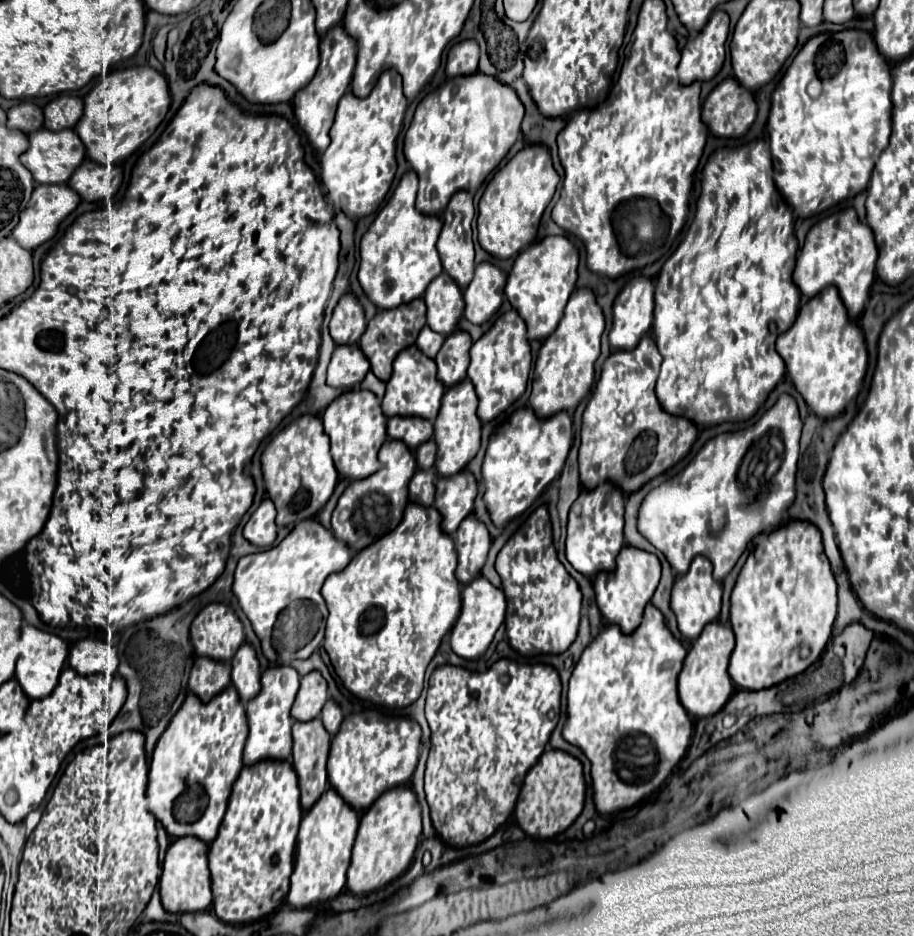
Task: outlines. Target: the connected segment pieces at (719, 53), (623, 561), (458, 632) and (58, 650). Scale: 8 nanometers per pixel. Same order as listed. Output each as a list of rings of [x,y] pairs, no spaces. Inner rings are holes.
[[[715,11],[701,33],[687,41],[681,51],[681,63],[677,67],[679,81],[689,85],[693,81],[707,81],[715,77],[725,61],[725,41],[729,35],[729,15]]]
[[[625,545],[617,555],[617,567],[613,571],[601,571],[593,579],[595,593],[599,591],[599,611],[609,621],[621,627],[623,633],[631,633],[641,623],[641,615],[649,599],[653,597],[661,577],[661,563],[653,553]]]
[[[479,575],[469,585],[465,585],[463,587],[463,609],[461,609],[461,615],[455,623],[455,627],[451,629],[451,637],[449,637],[451,649],[459,657],[465,657],[465,659],[481,657],[487,651],[489,643],[493,641],[495,631],[499,629],[499,625],[505,619],[505,605],[507,603],[505,603],[503,589],[491,585],[489,579],[485,579],[483,575]]]
[[[23,625],[21,627],[21,655],[17,659],[15,679],[25,689],[27,697],[43,699],[55,689],[67,655],[69,655],[69,645],[61,637],[57,637],[53,633],[45,633],[41,629],[33,627],[33,625]]]

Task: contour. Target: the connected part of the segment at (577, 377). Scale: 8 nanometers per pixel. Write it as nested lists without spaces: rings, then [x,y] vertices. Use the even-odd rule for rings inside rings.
[[[575,289],[565,307],[565,315],[557,329],[543,341],[537,361],[535,377],[529,403],[537,417],[545,419],[559,411],[569,411],[579,405],[579,401],[591,391],[595,381],[595,361],[599,357],[599,337],[605,329],[605,317],[595,301],[591,289]]]

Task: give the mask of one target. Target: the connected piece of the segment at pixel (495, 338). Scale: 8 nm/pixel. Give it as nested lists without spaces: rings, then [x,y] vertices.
[[[511,309],[499,315],[493,327],[471,347],[471,365],[467,369],[467,377],[473,381],[479,395],[477,415],[483,423],[495,419],[501,411],[505,411],[513,401],[523,395],[531,366],[532,353],[530,342],[527,341],[525,321],[515,309]]]

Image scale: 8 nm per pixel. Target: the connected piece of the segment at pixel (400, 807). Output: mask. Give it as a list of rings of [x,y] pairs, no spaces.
[[[409,787],[385,791],[361,817],[353,857],[347,871],[347,889],[351,893],[369,893],[399,877],[413,861],[421,837],[421,805]]]

